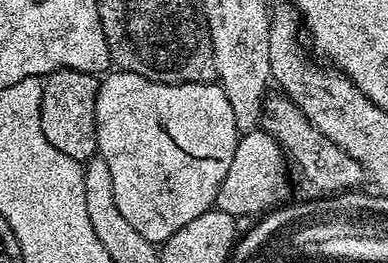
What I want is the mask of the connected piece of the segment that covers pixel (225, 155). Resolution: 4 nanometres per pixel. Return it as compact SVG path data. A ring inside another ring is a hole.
M111 70L98 85L94 124L98 134L98 155L104 161L108 161L108 169L112 173L112 193L116 193L116 209L120 209L120 217L125 217L128 225L132 225L132 229L136 229L140 237L144 237L152 244L161 245L168 237L172 237L172 233L176 233L176 229L184 229L188 221L196 221L196 217L200 217L217 204L218 190L228 173L228 165L232 165L232 157L236 153L236 145L240 138L236 117L232 113L232 105L228 105L228 97L217 82L157 83L131 71Z

